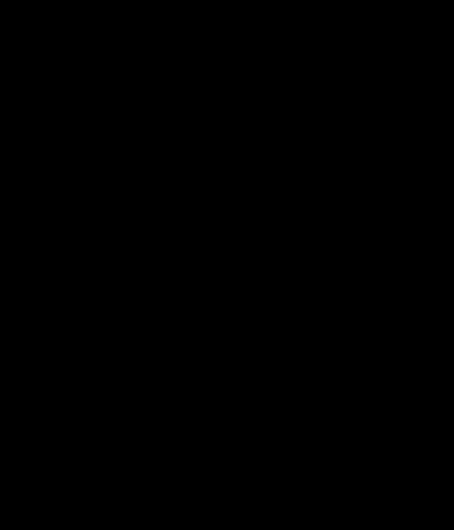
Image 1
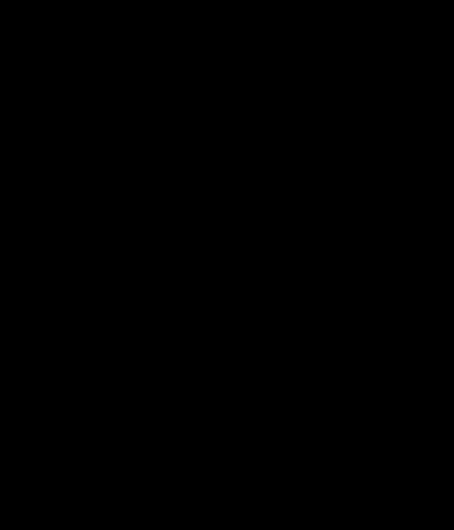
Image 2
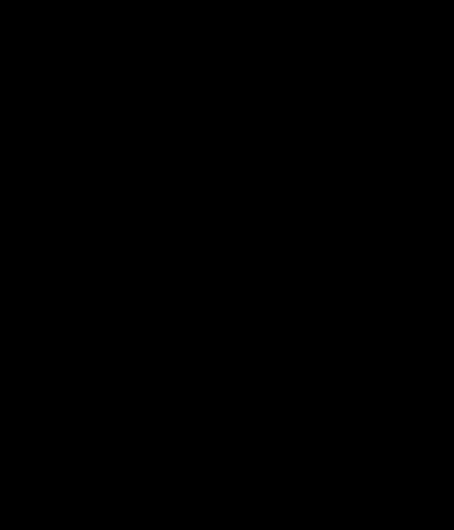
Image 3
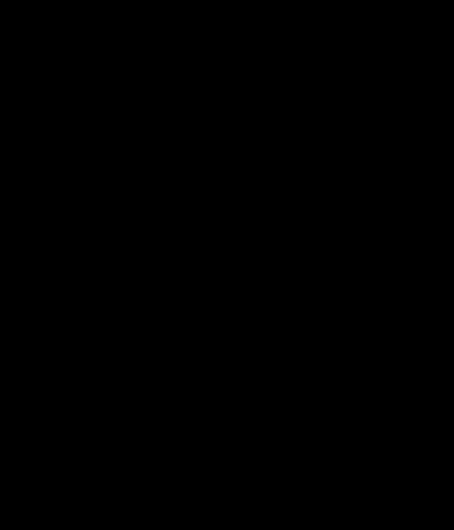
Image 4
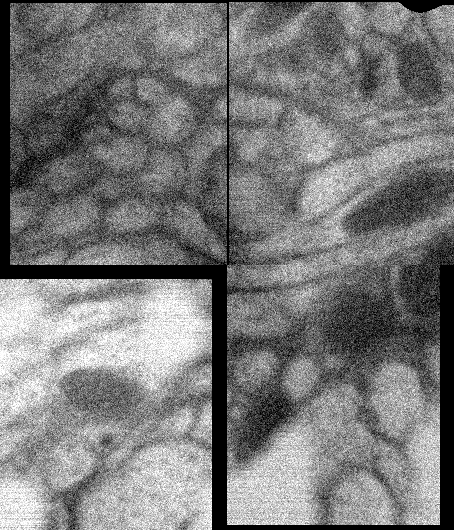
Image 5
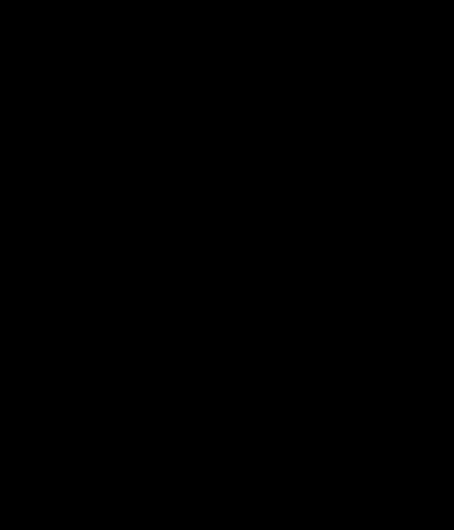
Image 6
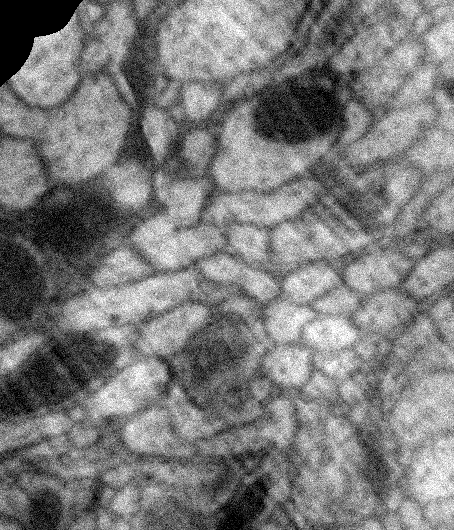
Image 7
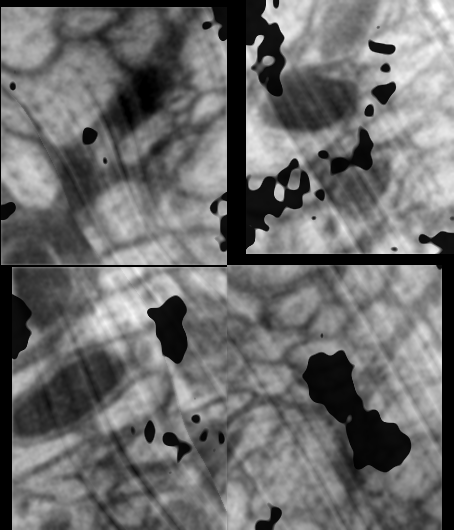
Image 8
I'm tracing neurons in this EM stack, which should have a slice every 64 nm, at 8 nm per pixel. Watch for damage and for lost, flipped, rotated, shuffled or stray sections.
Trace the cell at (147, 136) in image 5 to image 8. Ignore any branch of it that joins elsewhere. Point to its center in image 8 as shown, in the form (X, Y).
(270, 380)

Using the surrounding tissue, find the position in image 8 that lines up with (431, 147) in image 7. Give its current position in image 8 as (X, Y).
(438, 129)

